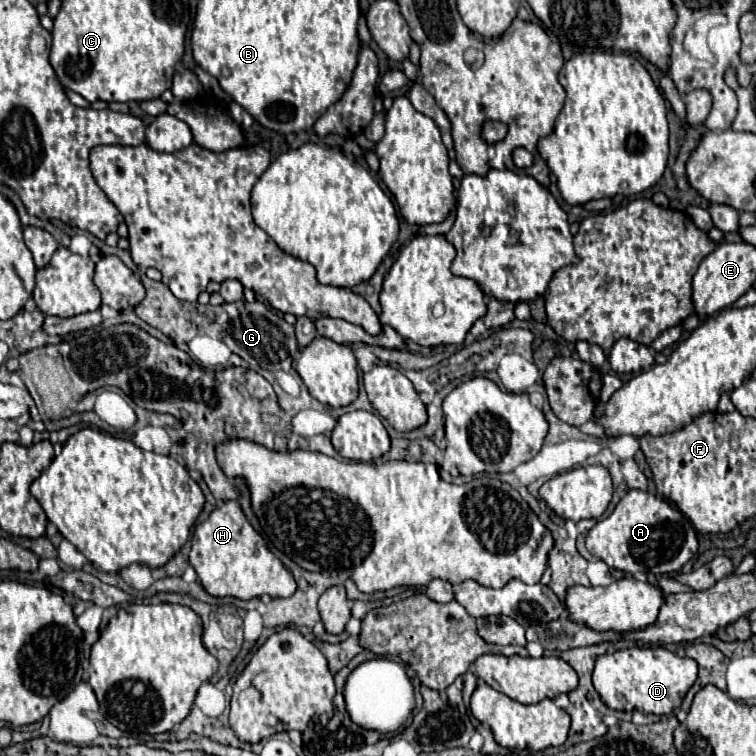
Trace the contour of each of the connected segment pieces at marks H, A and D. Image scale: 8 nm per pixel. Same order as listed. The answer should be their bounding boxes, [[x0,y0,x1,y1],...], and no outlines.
[[189,501,297,597],[585,489,699,575],[593,647,697,715]]

